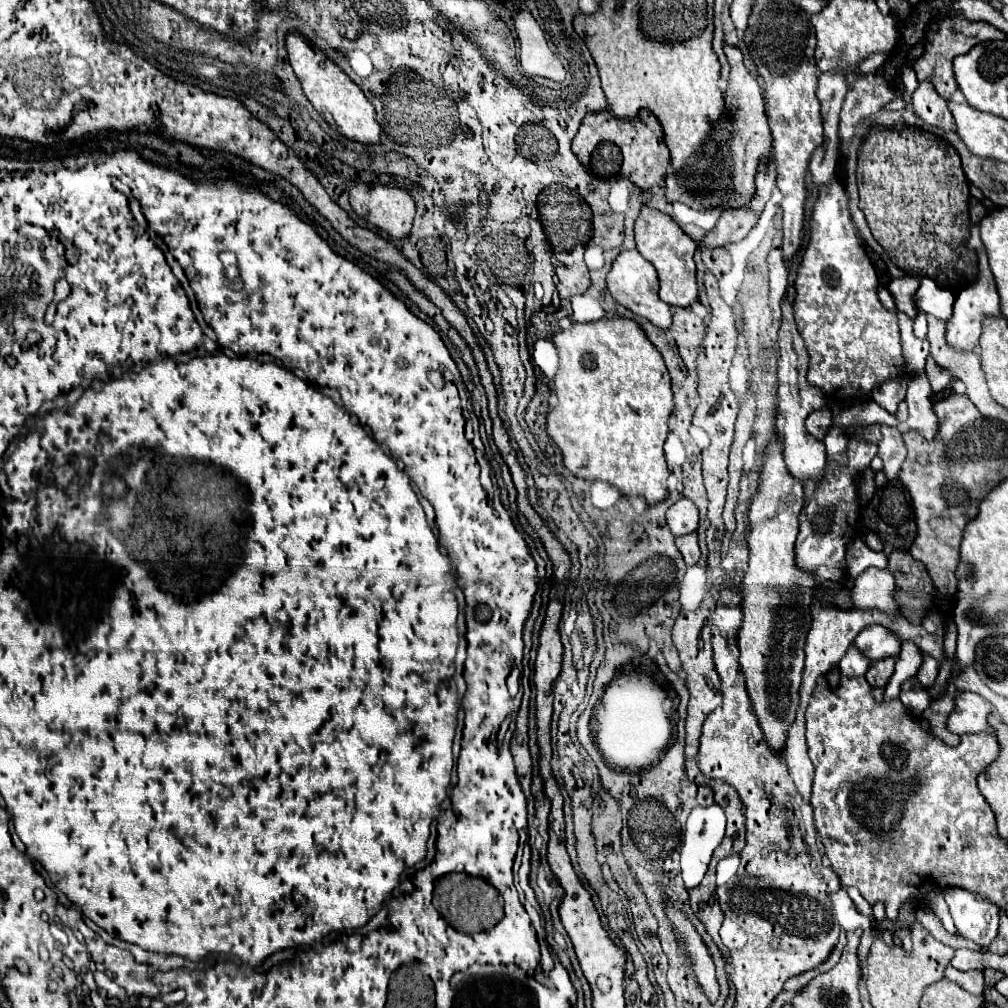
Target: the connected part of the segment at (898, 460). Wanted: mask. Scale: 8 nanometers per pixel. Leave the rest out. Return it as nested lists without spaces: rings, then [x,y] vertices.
[[[881,425],[881,433],[877,454],[882,459],[886,479],[894,479],[905,461],[907,450],[897,428]]]

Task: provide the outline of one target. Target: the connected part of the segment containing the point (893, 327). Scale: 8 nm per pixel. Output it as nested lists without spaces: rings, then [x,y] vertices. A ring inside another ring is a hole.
[[[834,179],[828,185],[820,185],[818,191],[820,195],[810,217],[810,241],[798,265],[798,275],[794,283],[794,317],[810,355],[808,381],[814,387],[822,389],[826,395],[870,397],[872,387],[876,387],[884,379],[904,375],[898,317],[890,313],[878,299],[878,277],[860,237],[856,235],[856,227],[848,211],[846,187],[838,179]]]

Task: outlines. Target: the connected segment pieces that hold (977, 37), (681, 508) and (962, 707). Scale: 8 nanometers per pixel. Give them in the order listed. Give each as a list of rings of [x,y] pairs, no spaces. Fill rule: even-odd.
[[[958,13],[956,17],[950,17],[950,19],[944,19],[940,23],[934,23],[926,35],[926,51],[920,59],[916,59],[914,63],[914,69],[916,69],[916,75],[918,75],[918,81],[932,81],[936,91],[944,97],[944,99],[950,99],[950,95],[958,89],[956,85],[956,79],[954,79],[954,71],[952,71],[952,61],[956,55],[962,55],[962,53],[968,53],[974,45],[978,43],[984,43],[984,41],[992,41],[992,39],[1006,39],[1006,35],[1002,31],[998,31],[996,27],[984,23],[984,21],[968,21],[964,19],[962,13]]]
[[[682,497],[674,505],[668,507],[666,521],[674,535],[686,535],[688,531],[696,531],[698,529],[698,507],[690,499]]]
[[[960,692],[956,697],[954,713],[948,719],[948,729],[956,735],[964,735],[976,733],[978,727],[978,733],[986,731],[988,735],[996,737],[992,725],[988,723],[990,713],[994,713],[994,705],[990,701],[973,692]]]

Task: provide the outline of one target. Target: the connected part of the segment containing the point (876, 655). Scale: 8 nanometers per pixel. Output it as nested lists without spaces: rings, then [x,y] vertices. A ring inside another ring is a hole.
[[[882,625],[866,627],[864,631],[860,631],[854,643],[872,661],[878,661],[884,657],[896,657],[900,653],[900,637]]]

